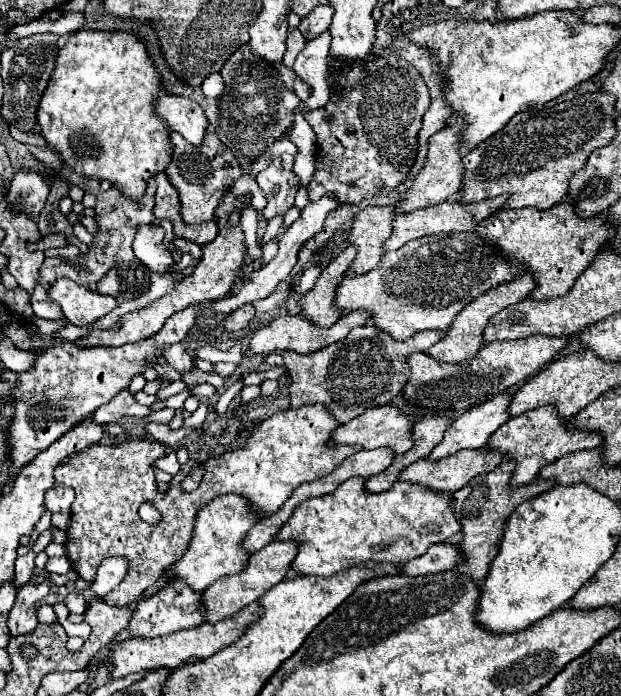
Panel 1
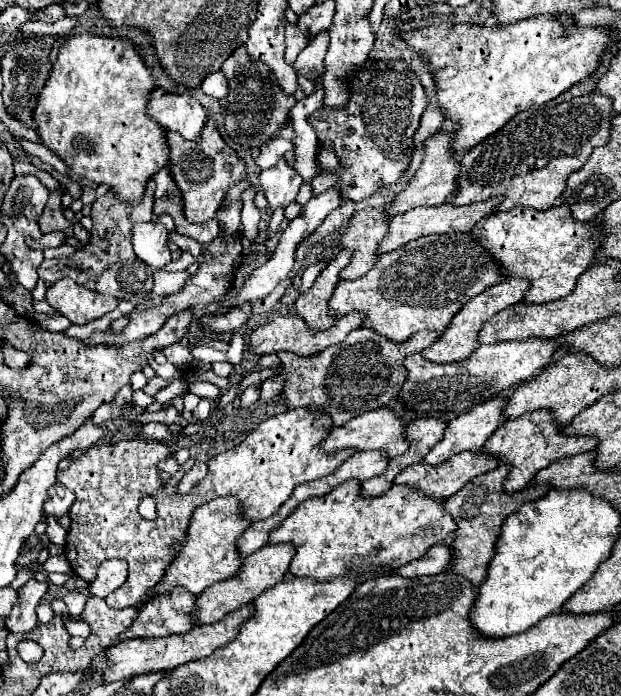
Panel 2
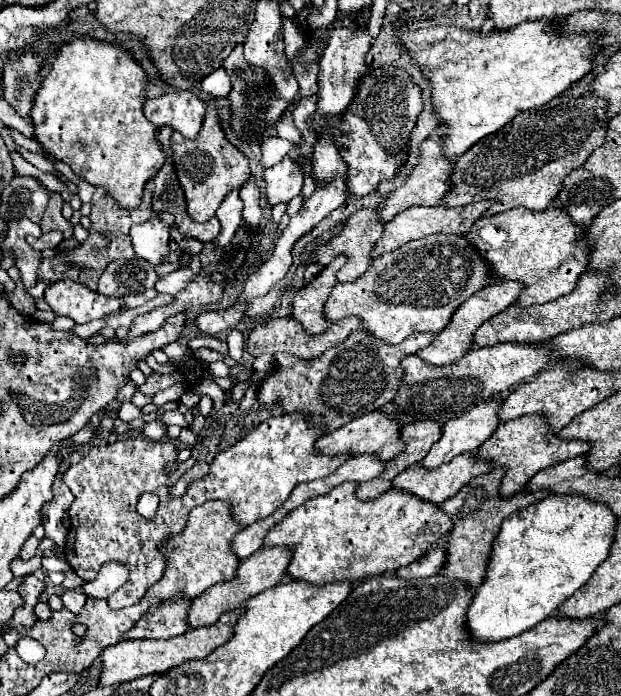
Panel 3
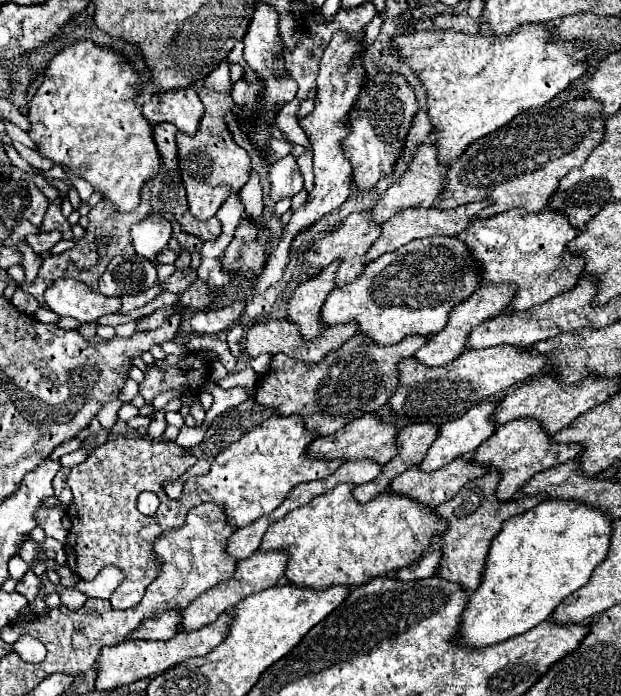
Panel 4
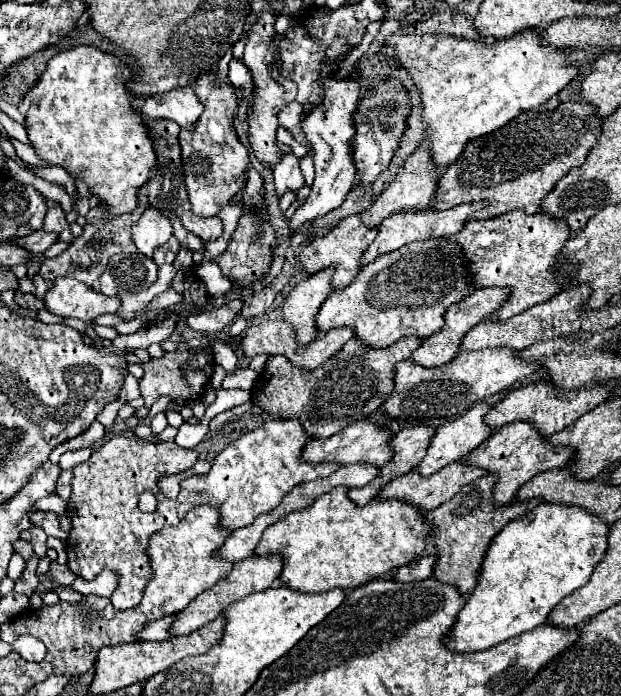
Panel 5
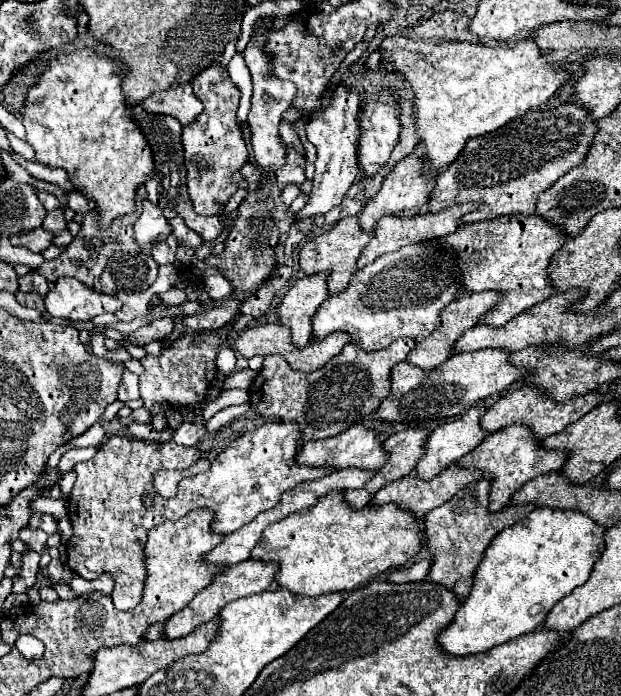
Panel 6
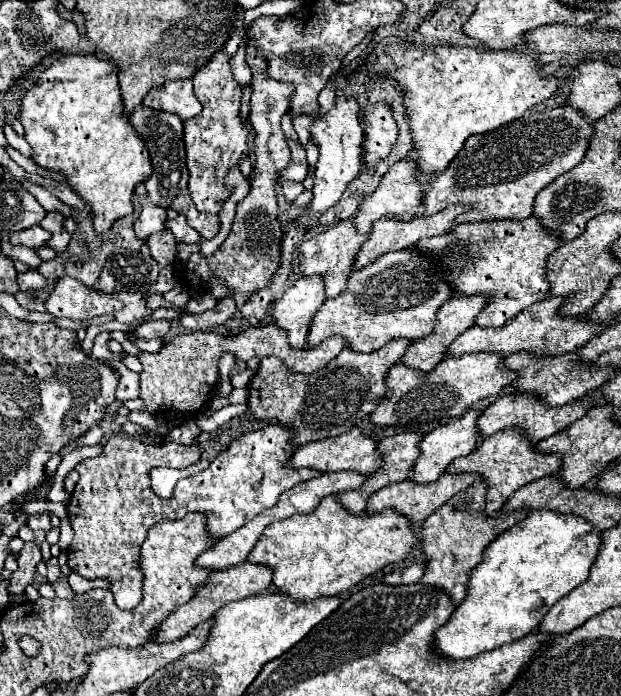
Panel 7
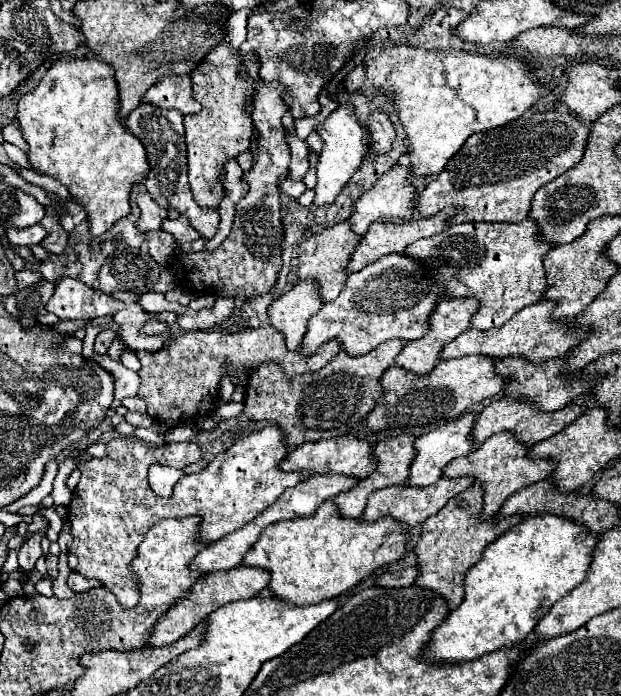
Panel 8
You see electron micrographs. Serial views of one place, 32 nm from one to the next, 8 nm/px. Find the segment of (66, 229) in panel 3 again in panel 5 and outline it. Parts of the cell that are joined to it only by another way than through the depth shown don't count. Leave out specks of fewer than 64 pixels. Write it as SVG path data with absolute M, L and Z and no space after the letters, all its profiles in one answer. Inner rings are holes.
M54 204L52 208L48 208L48 214L44 218L42 230L46 230L46 232L58 232L58 241L71 243L74 240L70 232L70 224L66 222L64 212L62 212L62 208L58 208L58 204Z

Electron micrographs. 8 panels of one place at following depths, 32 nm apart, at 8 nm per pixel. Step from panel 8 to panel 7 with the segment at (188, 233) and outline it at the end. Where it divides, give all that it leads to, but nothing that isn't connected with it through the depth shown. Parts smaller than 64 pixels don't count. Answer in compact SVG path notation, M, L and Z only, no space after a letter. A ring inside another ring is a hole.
M176 216L174 220L168 220L166 222L168 230L176 236L178 242L184 242L184 244L198 244L202 240L202 236L198 232L194 232L194 228L190 228L184 220L184 216Z

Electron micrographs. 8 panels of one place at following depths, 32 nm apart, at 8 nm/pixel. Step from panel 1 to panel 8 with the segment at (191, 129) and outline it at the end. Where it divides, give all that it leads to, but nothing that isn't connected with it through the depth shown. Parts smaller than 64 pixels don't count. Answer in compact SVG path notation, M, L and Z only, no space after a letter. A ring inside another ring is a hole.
M188 76L162 78L146 92L144 102L166 110L178 110L182 116L200 112L200 104L192 98L192 82Z

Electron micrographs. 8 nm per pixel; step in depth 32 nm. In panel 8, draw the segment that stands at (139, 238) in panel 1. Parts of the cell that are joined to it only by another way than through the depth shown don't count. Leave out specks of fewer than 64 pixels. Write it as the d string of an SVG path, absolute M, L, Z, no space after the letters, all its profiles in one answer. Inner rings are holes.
M146 190L138 192L136 194L136 202L140 206L140 218L136 222L136 228L146 234L146 232L152 232L152 230L160 230L162 228L162 220L168 216L168 210L158 206L150 194Z

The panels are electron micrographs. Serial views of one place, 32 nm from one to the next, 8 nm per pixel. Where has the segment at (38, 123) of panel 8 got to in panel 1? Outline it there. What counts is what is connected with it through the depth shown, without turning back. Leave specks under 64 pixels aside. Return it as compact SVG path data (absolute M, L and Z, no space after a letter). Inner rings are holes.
M122 30L72 32L40 100L42 136L76 172L108 180L138 200L146 190L146 180L164 172L172 162L170 128L154 114L160 90L162 78L138 34Z

